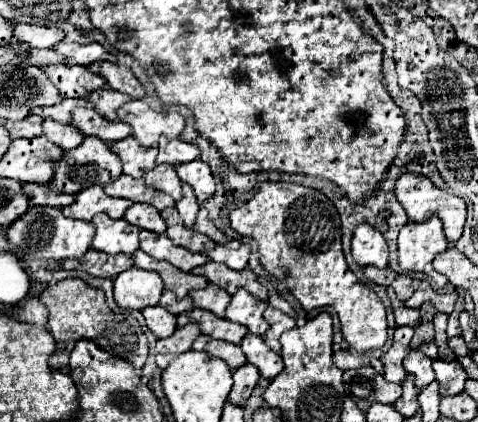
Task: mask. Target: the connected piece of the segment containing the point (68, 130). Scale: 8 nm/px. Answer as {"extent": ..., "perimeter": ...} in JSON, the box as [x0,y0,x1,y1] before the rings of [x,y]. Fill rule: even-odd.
{"extent":[43,119,85,151],"perimeter":[[[45,119],[43,133],[53,143],[57,143],[59,147],[63,147],[65,151],[69,151],[73,147],[79,147],[83,143],[83,139],[85,139],[85,135],[75,125],[63,125],[63,123],[57,123],[53,119]]]}

